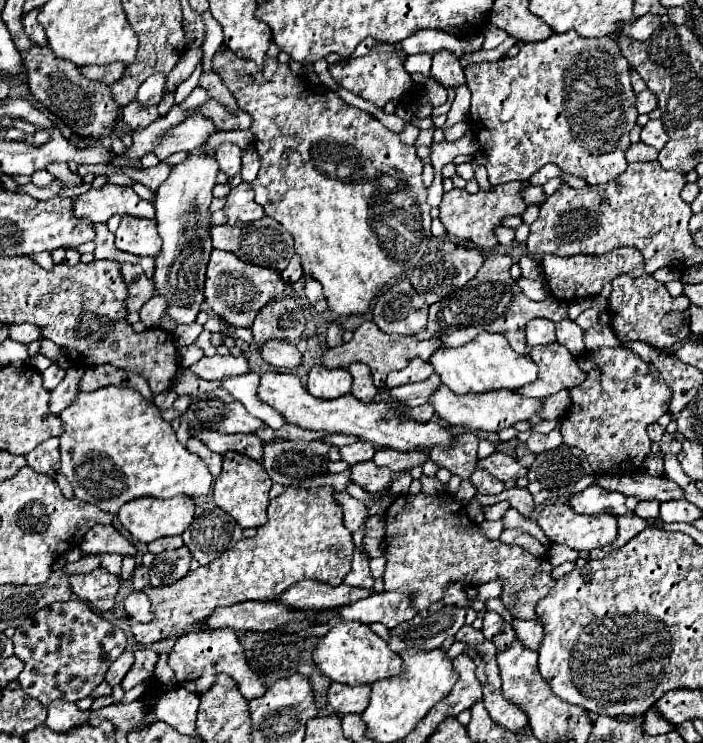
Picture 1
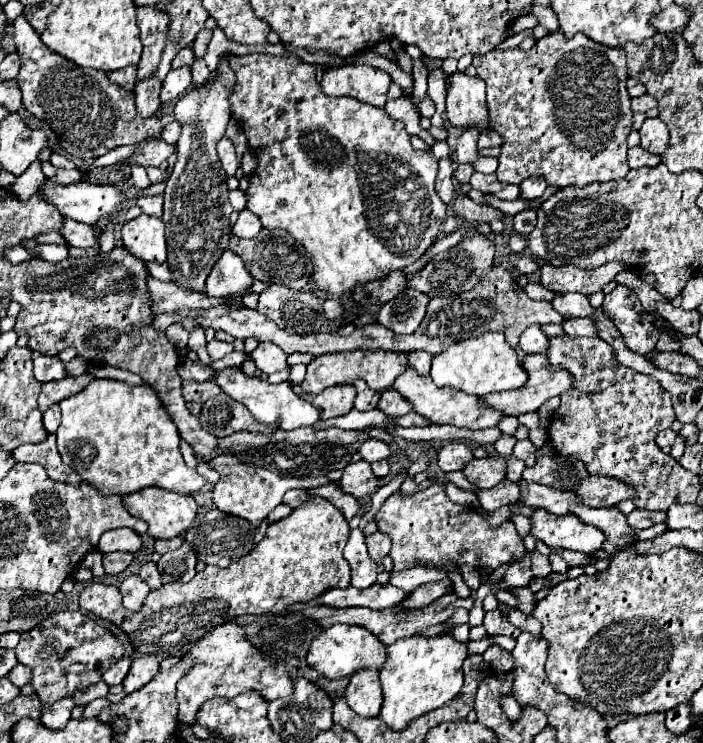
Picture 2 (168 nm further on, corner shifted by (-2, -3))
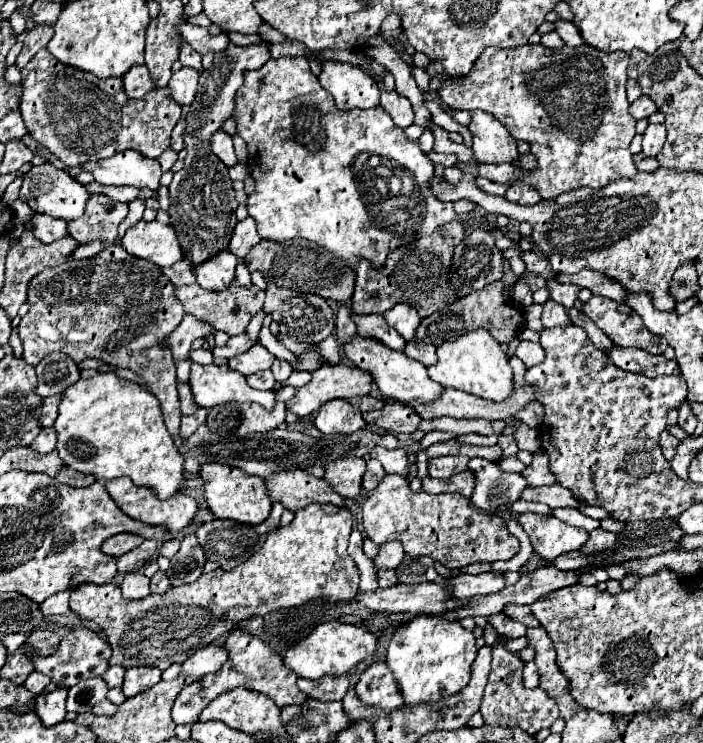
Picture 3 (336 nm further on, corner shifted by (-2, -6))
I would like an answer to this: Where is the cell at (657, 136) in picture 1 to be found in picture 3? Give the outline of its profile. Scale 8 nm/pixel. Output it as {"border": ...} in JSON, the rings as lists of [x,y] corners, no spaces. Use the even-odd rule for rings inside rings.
{"border":[[[648,124],[646,132],[642,134],[642,152],[646,156],[658,156],[666,142],[666,126],[664,124]]]}

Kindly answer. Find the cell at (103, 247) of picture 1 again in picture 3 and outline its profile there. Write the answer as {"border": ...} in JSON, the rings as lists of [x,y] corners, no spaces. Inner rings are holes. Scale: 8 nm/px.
{"border":[[[34,214],[34,236],[40,242],[56,242],[68,236],[68,222],[60,218],[52,218],[48,214]]]}

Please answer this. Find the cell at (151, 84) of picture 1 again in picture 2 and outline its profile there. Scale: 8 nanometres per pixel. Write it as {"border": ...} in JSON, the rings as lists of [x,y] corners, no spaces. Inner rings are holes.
{"border":[[[180,67],[180,69],[172,69],[164,83],[162,83],[162,93],[160,93],[160,101],[162,103],[170,103],[172,99],[182,97],[192,85],[192,73],[188,67]]]}

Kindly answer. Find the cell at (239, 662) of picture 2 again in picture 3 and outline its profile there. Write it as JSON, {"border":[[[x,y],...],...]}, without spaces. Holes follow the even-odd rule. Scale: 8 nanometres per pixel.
{"border":[[[236,628],[226,638],[224,648],[228,650],[228,660],[224,662],[224,666],[218,672],[206,674],[204,678],[192,682],[176,696],[174,708],[172,708],[172,718],[176,724],[194,724],[198,720],[200,712],[212,700],[216,700],[226,690],[234,690],[234,688],[248,688],[254,692],[268,694],[268,698],[272,698],[274,704],[280,708],[288,706],[288,704],[302,704],[306,700],[306,694],[302,694],[296,686],[296,674],[292,670],[288,670],[288,666],[284,666],[282,656],[272,652],[260,638]]]}

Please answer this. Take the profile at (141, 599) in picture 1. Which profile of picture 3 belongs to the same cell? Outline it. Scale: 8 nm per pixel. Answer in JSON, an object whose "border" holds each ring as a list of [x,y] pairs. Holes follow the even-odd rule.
{"border":[[[134,572],[134,574],[128,574],[128,576],[122,580],[120,590],[122,590],[122,596],[124,596],[126,600],[140,600],[140,598],[144,598],[144,596],[150,594],[148,584],[150,584],[150,580],[148,580],[144,574]]]}

